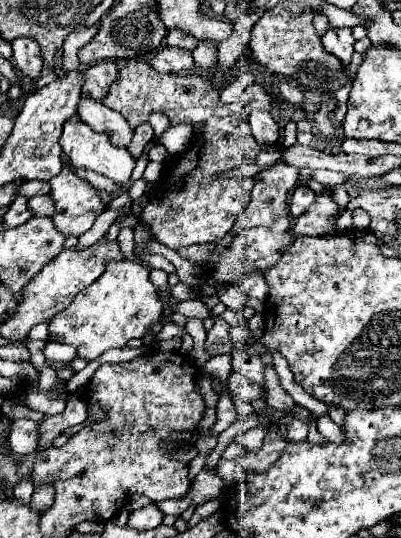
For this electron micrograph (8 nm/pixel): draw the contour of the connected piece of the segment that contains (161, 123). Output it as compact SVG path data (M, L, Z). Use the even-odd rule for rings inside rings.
M150 114L150 126L154 128L156 136L162 136L170 124L168 124L168 118L164 114Z

